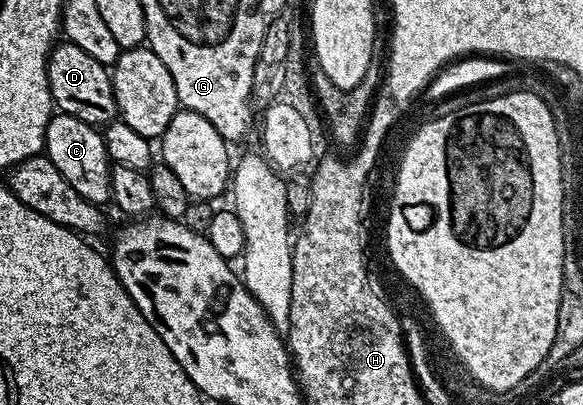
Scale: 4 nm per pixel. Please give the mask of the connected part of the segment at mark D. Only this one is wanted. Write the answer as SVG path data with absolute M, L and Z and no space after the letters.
M64 40L52 48L47 56L47 82L51 100L58 112L68 113L96 127L106 127L116 120L119 108L115 102L108 66L97 63L93 55L81 51L81 47L73 42Z

